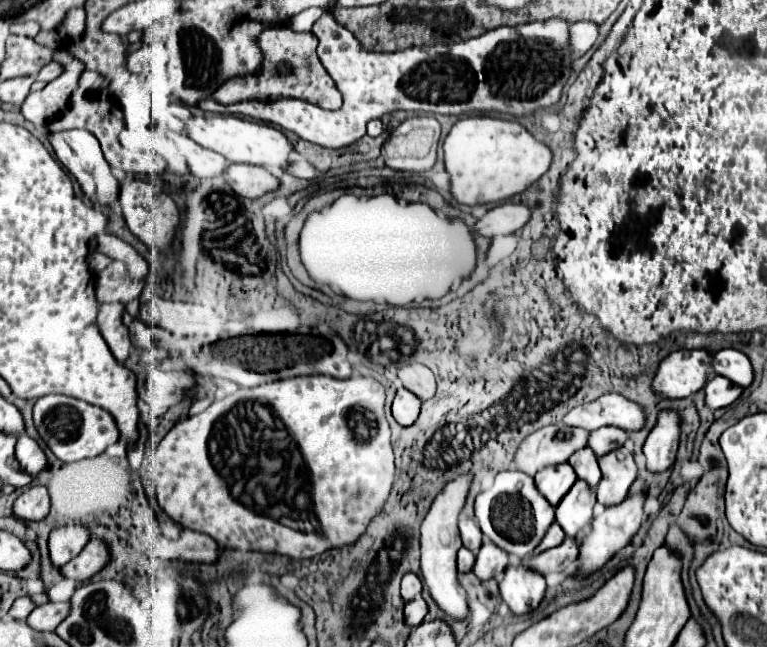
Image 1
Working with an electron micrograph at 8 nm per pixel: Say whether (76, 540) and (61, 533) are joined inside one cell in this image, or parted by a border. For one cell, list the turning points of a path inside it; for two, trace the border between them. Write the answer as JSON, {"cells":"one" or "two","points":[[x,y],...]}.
{"cells":"one","points":[[67,539]]}

